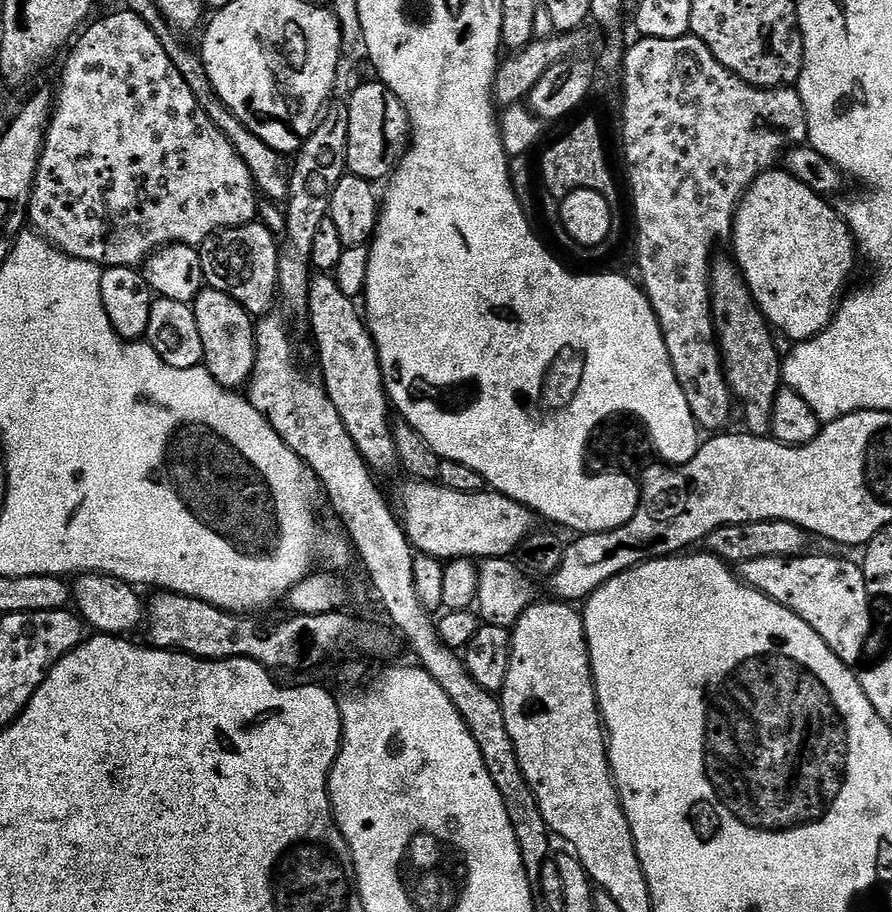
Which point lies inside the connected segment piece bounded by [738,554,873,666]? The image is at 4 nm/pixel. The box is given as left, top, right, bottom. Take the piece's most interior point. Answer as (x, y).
(830, 594)

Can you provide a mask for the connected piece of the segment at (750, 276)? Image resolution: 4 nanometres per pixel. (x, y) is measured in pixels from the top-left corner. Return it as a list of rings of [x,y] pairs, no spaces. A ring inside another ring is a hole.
[[[769,170],[750,185],[748,193],[740,200],[736,219],[732,221],[732,244],[736,246],[734,259],[744,273],[744,283],[752,291],[769,325],[781,337],[789,336],[792,342],[809,340],[826,330],[849,287],[848,279],[858,261],[858,245],[848,223],[835,207],[828,204],[831,203],[825,197],[810,190],[810,186],[802,186],[802,182],[789,172]]]

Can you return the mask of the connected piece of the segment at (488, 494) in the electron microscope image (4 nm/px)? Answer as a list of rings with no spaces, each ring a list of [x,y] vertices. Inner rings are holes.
[[[408,482],[410,484],[406,485],[404,489],[400,492],[400,508],[398,504],[398,512],[402,517],[402,523],[404,526],[404,532],[408,536],[408,541],[411,542],[413,549],[417,553],[433,556],[442,561],[458,560],[461,558],[508,558],[515,553],[516,549],[519,548],[521,542],[531,536],[533,532],[537,531],[538,528],[538,517],[535,512],[531,512],[526,506],[522,506],[518,502],[514,502],[509,496],[504,496],[501,492],[493,492],[491,490],[485,490],[483,492],[475,492],[474,494],[458,494],[458,490],[450,490],[449,488],[444,488],[440,483],[423,483],[423,482]]]

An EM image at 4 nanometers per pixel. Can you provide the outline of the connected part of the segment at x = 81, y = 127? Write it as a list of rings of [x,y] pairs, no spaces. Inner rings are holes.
[[[129,10],[121,11],[114,13],[113,16],[104,16],[101,20],[93,19],[79,33],[75,41],[76,49],[74,44],[67,53],[69,56],[64,64],[64,73],[60,76],[60,89],[57,87],[54,92],[52,120],[49,121],[48,132],[44,135],[44,149],[38,162],[27,219],[31,231],[67,256],[98,264],[104,268],[136,268],[143,265],[158,248],[166,248],[169,244],[199,246],[207,236],[221,232],[224,228],[253,223],[258,216],[257,186],[252,180],[250,170],[239,157],[238,151],[227,140],[226,134],[214,126],[214,122],[195,101],[182,74],[175,69],[173,62],[167,57],[166,50],[163,49],[162,42],[150,30],[150,26],[138,14]]]

